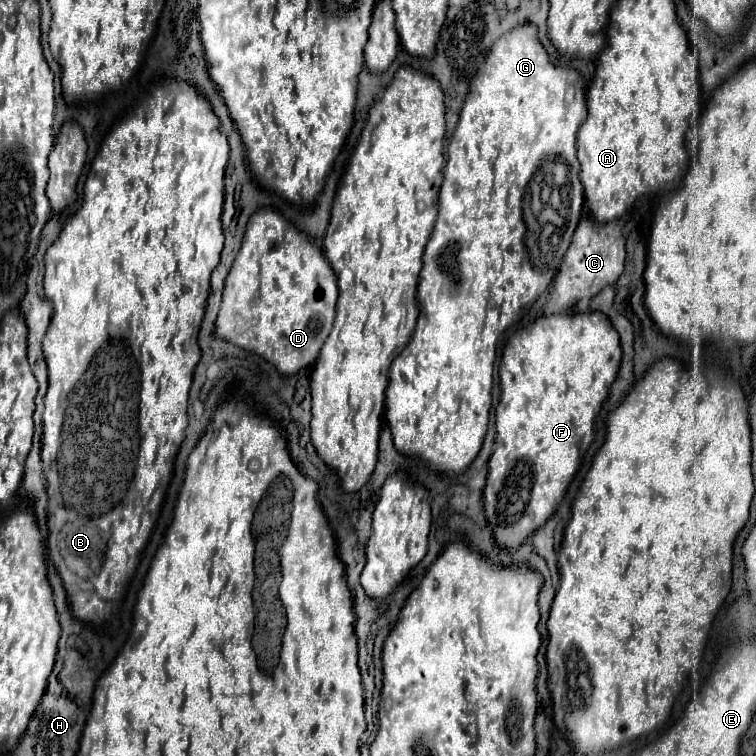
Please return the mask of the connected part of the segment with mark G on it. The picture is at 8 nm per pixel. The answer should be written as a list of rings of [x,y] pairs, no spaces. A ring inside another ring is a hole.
[[[521,25],[513,29],[511,33],[505,33],[495,41],[495,49],[491,49],[491,57],[483,63],[483,69],[475,75],[475,81],[471,83],[467,101],[463,105],[463,113],[459,113],[459,123],[455,127],[455,133],[449,141],[449,161],[443,169],[443,185],[439,195],[439,215],[435,221],[435,227],[431,231],[429,243],[423,253],[423,269],[417,289],[417,301],[419,301],[419,319],[415,333],[409,341],[409,345],[401,351],[401,355],[393,361],[389,371],[389,387],[387,387],[387,399],[385,399],[385,419],[391,427],[393,443],[399,453],[421,457],[429,463],[431,469],[441,471],[445,475],[457,475],[463,473],[471,461],[479,455],[485,433],[487,433],[487,421],[489,421],[489,409],[491,409],[491,391],[493,391],[493,369],[497,359],[497,341],[501,333],[515,321],[523,317],[523,313],[547,291],[549,283],[557,275],[563,255],[571,243],[571,235],[577,229],[577,223],[581,219],[581,207],[583,207],[583,185],[579,179],[579,161],[577,161],[577,131],[583,125],[587,117],[587,103],[585,103],[587,87],[581,79],[581,75],[571,67],[559,67],[549,61],[547,51],[537,39],[535,25]]]

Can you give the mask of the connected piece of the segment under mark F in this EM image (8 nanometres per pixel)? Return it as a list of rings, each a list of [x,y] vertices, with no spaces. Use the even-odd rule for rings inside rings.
[[[603,313],[537,317],[525,327],[517,341],[507,345],[501,357],[501,399],[495,409],[495,451],[489,459],[487,503],[485,517],[493,529],[493,539],[499,547],[515,551],[529,535],[533,535],[555,513],[573,481],[583,451],[595,437],[595,417],[609,395],[609,387],[617,379],[623,351],[619,333]]]

